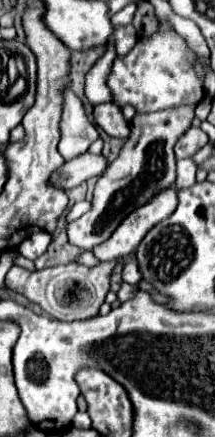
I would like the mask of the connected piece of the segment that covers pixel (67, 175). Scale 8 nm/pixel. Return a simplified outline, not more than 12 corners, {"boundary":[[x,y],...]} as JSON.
{"boundary":[[83,153],[53,173],[53,185],[71,189],[99,177],[107,159]]}

